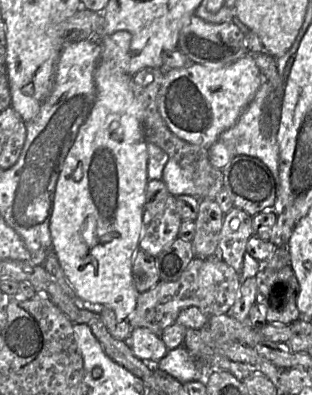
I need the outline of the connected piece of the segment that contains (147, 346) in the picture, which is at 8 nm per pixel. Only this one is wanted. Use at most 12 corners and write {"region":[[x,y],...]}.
{"region":[[132,328],[126,342],[134,355],[155,364],[169,351],[159,335]]}

